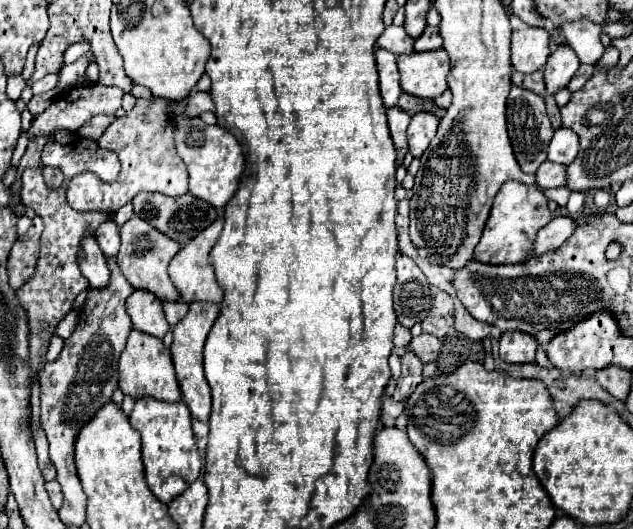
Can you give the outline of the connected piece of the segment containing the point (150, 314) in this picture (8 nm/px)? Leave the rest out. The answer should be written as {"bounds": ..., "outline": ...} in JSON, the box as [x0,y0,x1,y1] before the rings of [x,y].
{"bounds":[126,289,170,339],"outline":[[[134,289],[134,293],[126,299],[126,311],[138,331],[162,339],[170,329],[162,309],[162,301],[152,291]]]}

